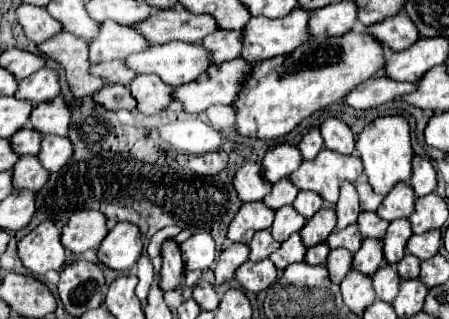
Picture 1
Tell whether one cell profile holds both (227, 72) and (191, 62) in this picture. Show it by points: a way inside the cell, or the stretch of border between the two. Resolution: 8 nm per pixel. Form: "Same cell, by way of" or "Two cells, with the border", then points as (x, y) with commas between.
Two cells, with the border (173, 89), (184, 86), (186, 83), (191, 83), (198, 75), (207, 71), (211, 64)

